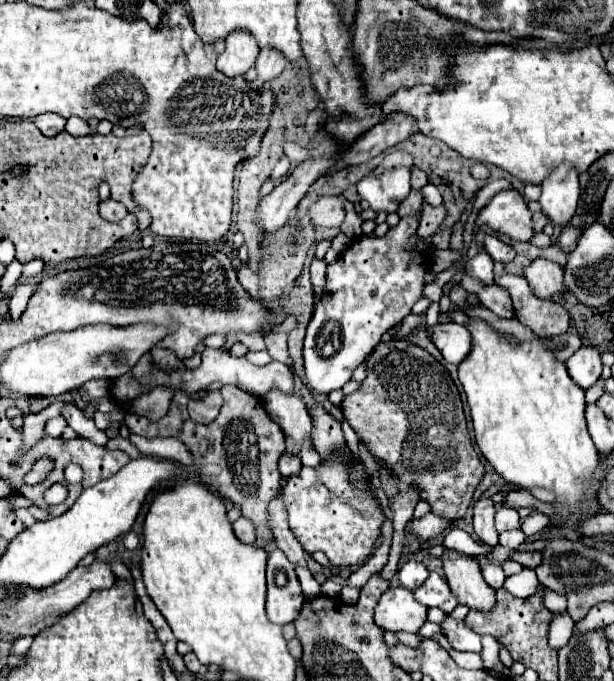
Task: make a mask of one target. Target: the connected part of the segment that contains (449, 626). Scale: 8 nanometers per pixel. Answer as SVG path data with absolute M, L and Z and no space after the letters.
M447 616L447 620L441 624L445 636L449 638L451 646L461 652L481 652L481 640L479 634L469 630L463 622L455 622L453 618Z

